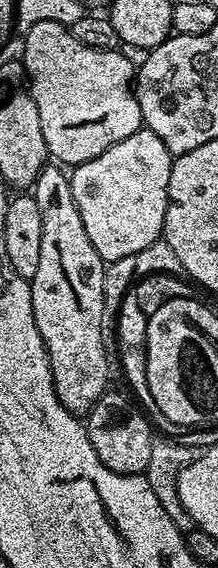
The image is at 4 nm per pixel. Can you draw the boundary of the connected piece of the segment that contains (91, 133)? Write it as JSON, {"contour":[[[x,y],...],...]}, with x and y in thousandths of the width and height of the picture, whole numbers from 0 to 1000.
{"contour":[[[174,37],[174,44],[124,49],[110,60],[110,97],[101,95],[101,109],[110,114],[110,129],[119,134],[119,151],[142,165],[156,185],[174,185],[174,206],[193,211],[193,241],[211,241],[211,262],[225,275],[261,289],[344,290],[390,287],[431,276],[450,276],[468,269],[486,269],[486,262],[505,262],[505,255],[541,255],[541,248],[578,248],[578,241],[596,241],[624,231],[647,229],[651,211],[642,208],[642,187],[624,176],[624,162],[615,158],[615,111],[564,97],[564,88],[472,90],[468,86],[413,86],[413,79],[376,79],[376,72],[358,72],[358,65],[339,65],[326,53],[298,42],[266,37]]]}

